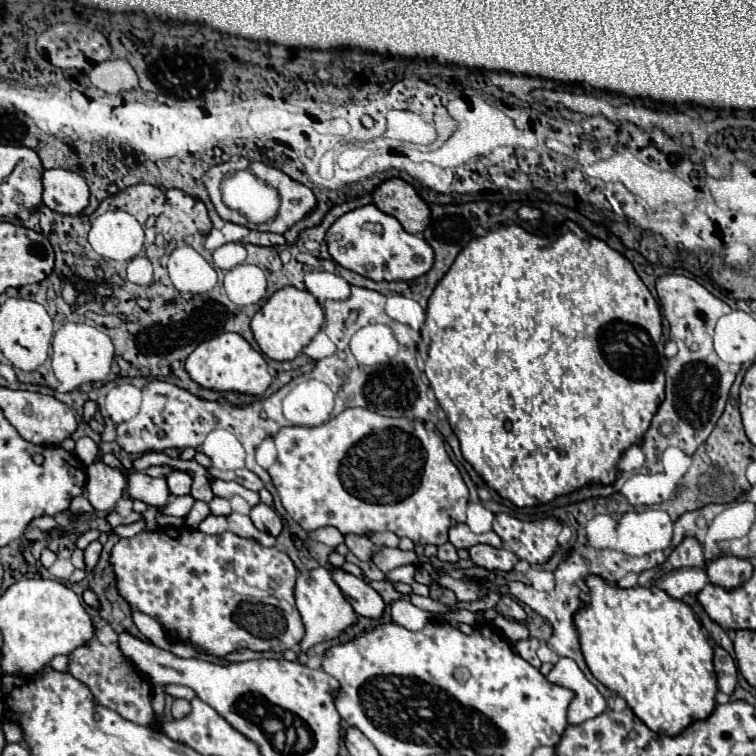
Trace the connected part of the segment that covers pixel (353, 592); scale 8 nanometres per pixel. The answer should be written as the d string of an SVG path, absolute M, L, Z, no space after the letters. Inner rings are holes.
M335 569L331 575L333 575L333 581L339 585L339 589L343 591L343 595L347 597L347 601L353 605L357 615L369 617L369 619L381 619L385 611L385 601L371 585L367 585L359 577L343 573L341 569Z

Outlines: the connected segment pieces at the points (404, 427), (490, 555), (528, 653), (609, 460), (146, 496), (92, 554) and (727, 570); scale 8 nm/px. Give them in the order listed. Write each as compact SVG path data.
M351 407L345 409L343 413L339 413L337 417L329 419L327 423L319 425L319 427L283 427L275 437L275 445L277 445L277 461L269 467L269 475L271 481L281 497L281 503L285 507L285 511L289 513L289 517L293 521L297 521L305 531L315 531L321 527L335 527L339 529L343 535L355 533L355 535L367 535L367 533L377 533L377 531L393 531L397 537L409 537L415 545L443 545L447 543L447 531L449 527L453 527L455 523L465 521L465 509L467 509L467 499L469 499L469 491L467 485L461 479L459 469L451 463L447 451L445 451L445 443L443 439L437 435L437 431L427 431L423 427L421 421L411 421L405 417L393 419L393 417L381 417L373 411L361 409L361 407Z
M475 545L469 549L469 555L471 555L471 561L479 567L485 567L487 571L513 571L515 563L519 561L517 555L513 551L507 551L505 547L503 549L495 549L495 547L489 547L489 545Z
M527 639L527 641L517 641L517 643L515 643L515 649L517 649L517 653L519 653L527 663L531 663L533 667L539 669L539 667L541 667L541 661L537 659L537 653L535 653L537 645L539 645L537 639Z
M571 221L563 223L563 225L561 225L557 231L553 231L551 235L529 233L529 231L525 231L525 229L519 227L519 225L511 225L511 227L501 227L501 229L497 229L497 231L489 231L485 237L473 239L473 241L457 255L455 263L453 263L451 269L445 273L445 277L437 283L433 295L429 297L427 319L425 319L425 325L421 327L421 339L422 343L419 344L418 348L425 360L425 375L427 375L427 379L429 379L429 385L431 385L431 389L433 389L433 393L435 393L435 397L437 397L441 409L443 409L445 415L447 415L447 421L449 421L453 433L457 435L457 439L459 439L459 443L461 443L461 453L463 453L465 461L485 479L485 483L487 483L491 489L495 489L503 499L509 499L509 501L511 501L513 505L517 505L517 507L533 507L533 505L539 505L539 503L549 503L549 501L553 501L553 499L557 499L557 497L561 497L561 495L569 495L569 493L579 491L579 489L583 489L583 487L587 487L587 485L591 485L591 483L597 483L597 485L611 485L611 483L617 479L617 475L619 475L617 463L619 463L623 451L629 449L631 445L635 445L635 443L645 435L645 431L647 431L649 425L651 425L653 415L657 413L659 405L661 405L663 399L665 399L665 375L663 375L663 373L665 373L667 359L665 359L665 355L663 355L661 313L659 313L657 301L653 299L653 295L649 293L649 289L647 289L647 287L643 285L643 281L639 279L639 275L635 273L633 265L631 265L621 253L613 251L613 249L611 249L607 243L603 243L601 239L595 239L595 237L587 235L579 225L575 225L575 223L571 223Z
M139 471L127 473L127 491L135 499L157 509L163 509L169 499L169 487L165 479L153 479Z
M93 541L87 549L85 549L85 571L93 571L93 567L97 565L101 555L101 543Z
M731 555L717 557L715 561L707 563L709 583L727 591L747 583L751 575L753 575L753 565L745 559L733 559Z

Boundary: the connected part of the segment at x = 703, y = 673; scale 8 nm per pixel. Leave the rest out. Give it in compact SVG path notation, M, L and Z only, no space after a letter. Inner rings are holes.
M589 575L585 583L589 585L591 601L579 609L575 615L575 625L579 631L583 657L593 677L615 695L623 697L635 717L641 719L657 735L677 737L691 723L707 719L717 705L715 695L719 687L713 669L713 649L705 639L693 611L683 601L669 597L657 585L619 589L593 575Z

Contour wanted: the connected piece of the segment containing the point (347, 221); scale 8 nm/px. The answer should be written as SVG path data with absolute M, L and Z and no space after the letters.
M375 205L345 213L329 227L325 241L331 257L341 267L373 281L411 281L425 275L435 261L433 249L423 237L407 233L395 217L379 211Z

